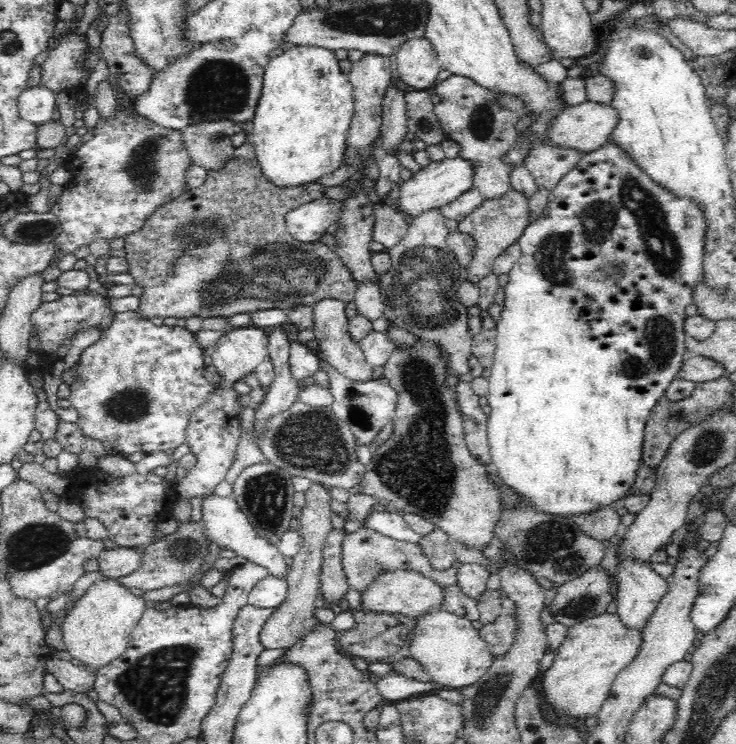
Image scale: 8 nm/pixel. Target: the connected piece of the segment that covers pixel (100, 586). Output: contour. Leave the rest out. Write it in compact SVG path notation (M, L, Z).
M117 579L96 581L67 612L61 624L66 650L80 664L98 670L118 658L128 648L135 626L147 610L142 597L134 596Z

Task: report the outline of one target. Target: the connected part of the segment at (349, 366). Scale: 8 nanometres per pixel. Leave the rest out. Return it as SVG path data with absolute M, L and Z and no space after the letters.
M323 298L313 304L313 332L315 334L319 358L334 367L340 374L356 382L372 380L372 368L363 356L359 342L353 339L348 332L349 319L346 317L346 305L340 299Z

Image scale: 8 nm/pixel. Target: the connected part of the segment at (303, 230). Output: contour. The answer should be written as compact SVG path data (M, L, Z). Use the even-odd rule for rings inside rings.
M322 197L285 214L287 233L300 242L316 242L340 218L342 201Z

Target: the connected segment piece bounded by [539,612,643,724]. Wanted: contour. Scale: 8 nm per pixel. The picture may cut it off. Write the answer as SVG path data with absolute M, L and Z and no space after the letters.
M604 612L573 624L568 628L566 638L562 641L562 644L555 651L552 665L542 671L539 679L548 705L552 706L556 713L572 715L583 724L588 716L592 716L597 713L597 710L600 710L605 698L608 698L617 674L636 658L642 644L642 628L627 627L620 621L618 613Z

